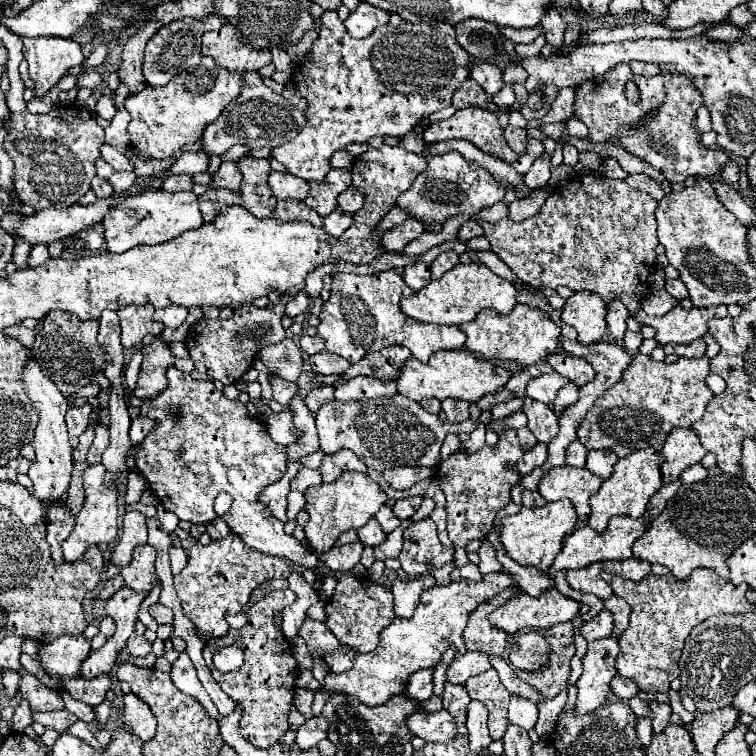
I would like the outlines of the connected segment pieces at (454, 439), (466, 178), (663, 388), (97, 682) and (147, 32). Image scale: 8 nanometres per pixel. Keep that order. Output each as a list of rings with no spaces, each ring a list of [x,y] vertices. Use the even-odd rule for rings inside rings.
[[[448,434],[444,440],[444,443],[441,447],[441,461],[448,458],[450,454],[459,449],[461,441],[459,437],[455,434]]]
[[[446,152],[442,156],[428,158],[428,168],[418,174],[408,192],[398,198],[398,204],[416,220],[430,222],[446,222],[456,214],[478,214],[482,208],[500,202],[506,194],[506,186],[500,186],[488,170],[482,166],[468,162],[462,154]]]
[[[644,354],[632,356],[622,380],[594,402],[578,426],[578,440],[588,450],[608,450],[622,444],[636,450],[652,446],[658,452],[670,430],[688,428],[704,414],[712,400],[712,390],[706,386],[708,366],[706,356],[694,360],[678,358],[674,364],[654,362]]]
[[[102,674],[94,680],[82,680],[82,678],[76,678],[76,692],[70,692],[76,700],[96,708],[104,702],[106,698],[106,692],[110,690],[112,686],[112,680],[108,674]]]
[[[148,22],[146,26],[138,28],[136,34],[124,44],[124,50],[122,50],[122,62],[116,70],[120,82],[126,84],[130,89],[130,93],[137,93],[138,90],[144,90],[146,82],[144,82],[144,76],[142,76],[142,58],[144,58],[144,46],[148,42],[150,36],[156,34],[156,30],[160,28],[162,24],[156,24],[156,22]]]

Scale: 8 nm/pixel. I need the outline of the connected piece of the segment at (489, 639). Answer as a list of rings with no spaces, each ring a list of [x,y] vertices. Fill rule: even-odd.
[[[508,572],[508,576],[512,578],[512,588],[504,590],[502,594],[498,594],[496,598],[484,602],[482,606],[478,606],[468,620],[468,626],[464,630],[464,644],[466,644],[466,652],[476,652],[482,650],[486,654],[496,654],[502,656],[504,654],[506,644],[508,644],[508,634],[501,629],[493,626],[486,617],[490,612],[494,612],[496,608],[500,608],[504,602],[508,602],[510,598],[514,598],[516,594],[520,594],[522,590],[516,584],[516,578]]]

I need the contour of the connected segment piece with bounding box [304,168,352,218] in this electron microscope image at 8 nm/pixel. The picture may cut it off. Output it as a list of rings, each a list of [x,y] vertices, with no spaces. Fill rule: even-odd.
[[[332,168],[324,180],[310,182],[308,196],[304,204],[316,210],[322,218],[328,216],[338,206],[338,194],[352,184],[350,168]]]

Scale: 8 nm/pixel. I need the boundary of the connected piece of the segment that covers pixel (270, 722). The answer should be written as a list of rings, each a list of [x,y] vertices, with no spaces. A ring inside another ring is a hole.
[[[274,590],[258,604],[246,610],[246,624],[240,630],[230,630],[224,638],[214,638],[212,642],[204,644],[204,660],[206,666],[212,670],[214,680],[218,686],[238,704],[242,706],[242,720],[240,730],[242,736],[252,742],[256,748],[270,748],[278,742],[278,738],[290,728],[288,716],[294,704],[294,688],[296,678],[300,674],[300,666],[292,654],[292,644],[284,636],[284,632],[276,626],[274,616],[282,614],[290,602],[296,602],[296,594],[286,590]],[[224,646],[238,646],[244,652],[244,664],[236,672],[220,672],[212,664],[212,656]]]

